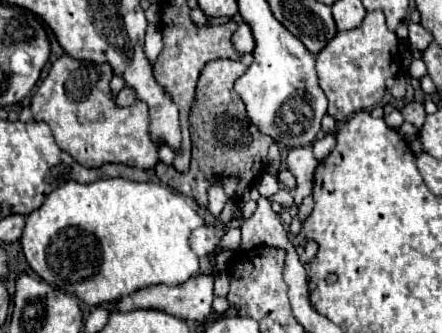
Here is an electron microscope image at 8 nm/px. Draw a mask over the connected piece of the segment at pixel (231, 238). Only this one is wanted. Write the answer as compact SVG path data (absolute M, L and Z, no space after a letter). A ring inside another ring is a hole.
M231 226L227 232L223 235L219 248L215 252L211 253L210 256L215 257L224 250L234 251L239 247L241 241L241 230L239 227Z

